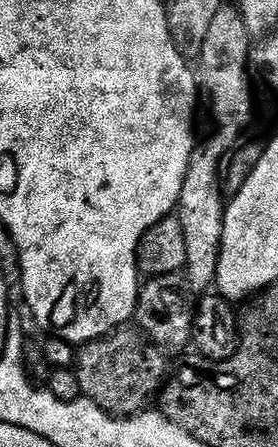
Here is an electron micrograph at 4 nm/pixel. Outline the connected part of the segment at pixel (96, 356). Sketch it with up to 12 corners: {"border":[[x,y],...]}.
{"border":[[137,329],[81,343],[82,397],[115,416],[149,411],[167,355]]}

